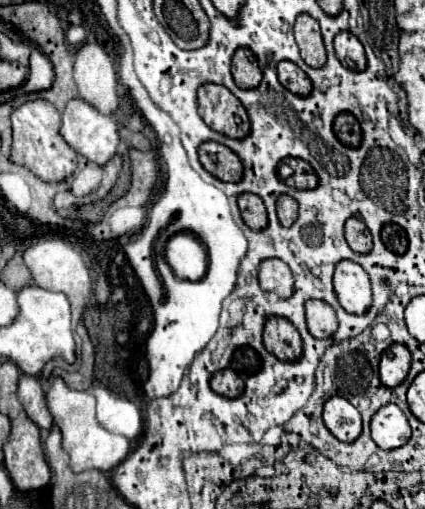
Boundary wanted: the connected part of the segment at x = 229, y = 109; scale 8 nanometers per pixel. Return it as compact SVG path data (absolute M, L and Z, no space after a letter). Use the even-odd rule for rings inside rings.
M207 83L199 89L199 113L213 131L229 139L243 139L251 131L245 107L223 85Z

